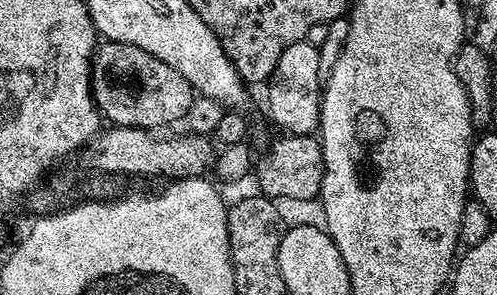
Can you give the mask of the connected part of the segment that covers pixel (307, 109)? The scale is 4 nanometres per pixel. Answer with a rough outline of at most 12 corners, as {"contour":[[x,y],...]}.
{"contour":[[319,48],[282,51],[268,113],[288,135],[320,128]]}

